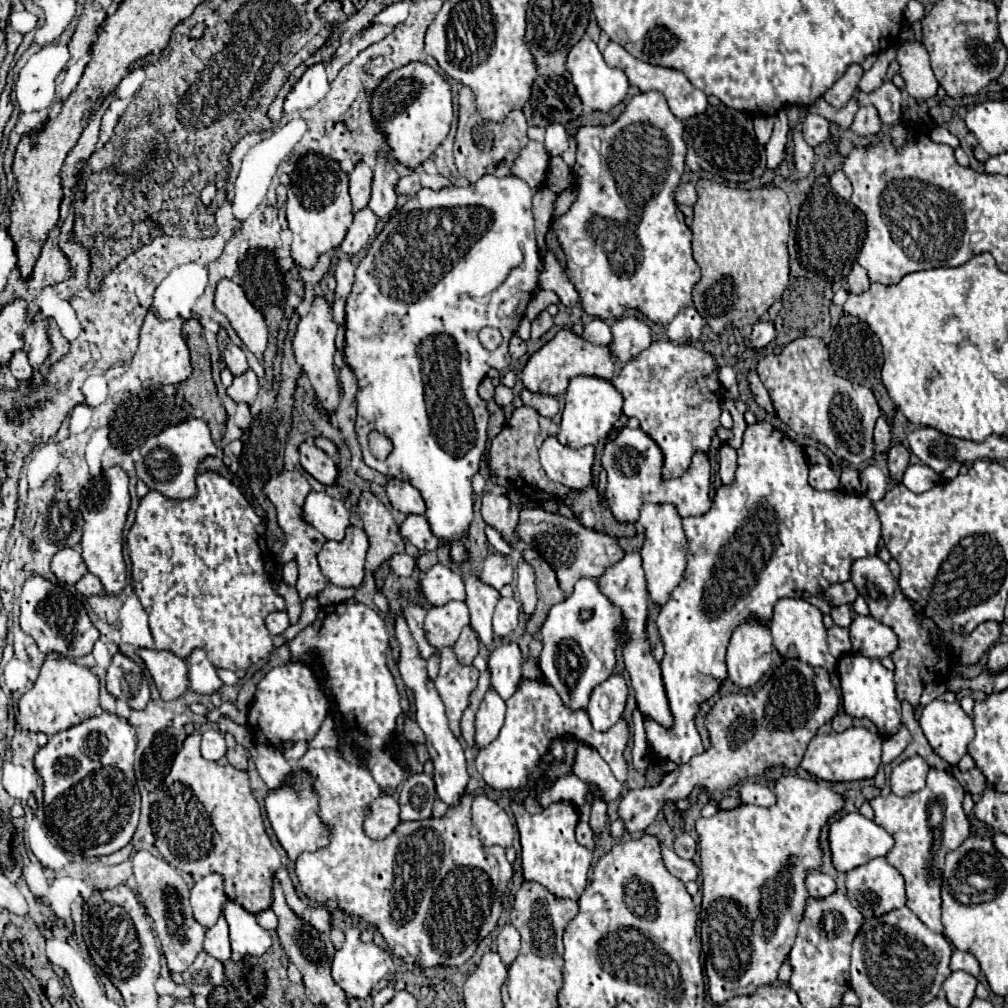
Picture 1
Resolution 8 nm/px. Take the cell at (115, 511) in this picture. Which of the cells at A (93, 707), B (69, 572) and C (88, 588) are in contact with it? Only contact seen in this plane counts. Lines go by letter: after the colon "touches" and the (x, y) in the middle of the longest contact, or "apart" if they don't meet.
A: apart
B: touches (82, 559)
C: touches (99, 580)

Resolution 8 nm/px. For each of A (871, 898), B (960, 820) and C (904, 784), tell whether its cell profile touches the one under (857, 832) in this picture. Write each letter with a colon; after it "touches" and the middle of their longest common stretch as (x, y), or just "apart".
A: touches (864, 863)
B: touches (887, 833)
C: apart

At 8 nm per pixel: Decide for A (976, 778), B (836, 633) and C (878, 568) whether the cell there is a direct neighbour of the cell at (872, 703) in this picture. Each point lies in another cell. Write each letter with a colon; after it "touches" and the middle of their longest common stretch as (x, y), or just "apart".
A: apart
B: touches (843, 655)
C: touches (894, 687)

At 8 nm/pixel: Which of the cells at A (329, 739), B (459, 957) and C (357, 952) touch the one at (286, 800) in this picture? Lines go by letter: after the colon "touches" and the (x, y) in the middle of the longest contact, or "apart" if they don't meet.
A: apart
B: touches (317, 814)
C: apart

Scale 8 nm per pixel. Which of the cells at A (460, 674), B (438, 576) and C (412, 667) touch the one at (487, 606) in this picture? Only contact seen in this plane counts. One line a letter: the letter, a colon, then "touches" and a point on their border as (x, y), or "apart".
A: apart
B: touches (464, 590)
C: apart

